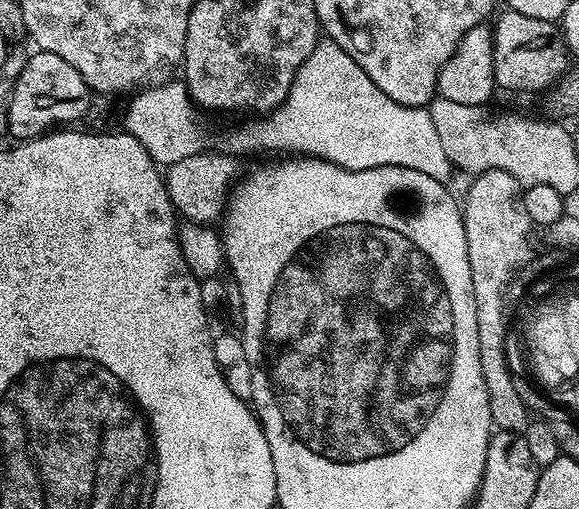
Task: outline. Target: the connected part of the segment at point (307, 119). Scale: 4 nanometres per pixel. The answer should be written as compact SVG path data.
M318 40L315 51L307 55L303 67L295 75L291 83L291 91L287 91L287 99L273 112L264 114L260 119L249 119L246 125L238 129L229 129L225 133L224 152L230 155L241 153L257 153L260 149L293 149L294 154L306 157L318 157L324 161L335 163L351 171L363 171L371 167L411 167L415 171L423 171L423 175L431 175L431 179L439 179L446 183L452 182L455 170L443 152L439 143L439 135L435 132L435 123L431 123L428 108L407 107L395 103L375 83L371 83L369 76L331 40Z

